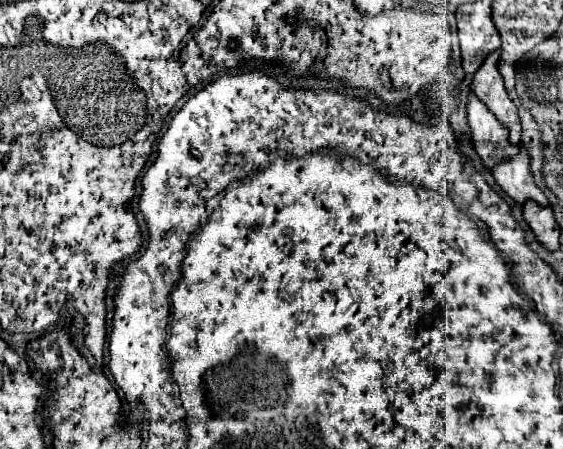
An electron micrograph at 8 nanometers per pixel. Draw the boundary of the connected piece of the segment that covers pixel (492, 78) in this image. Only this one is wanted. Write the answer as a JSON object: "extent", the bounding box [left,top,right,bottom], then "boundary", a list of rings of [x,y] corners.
{"extent":[470,48,520,144],"boundary":[[[498,48],[498,50],[494,50],[492,54],[486,56],[482,66],[476,70],[474,82],[472,82],[470,88],[482,102],[486,102],[488,110],[492,114],[496,114],[496,118],[504,126],[508,126],[510,142],[518,144],[518,140],[520,140],[520,118],[518,118],[518,108],[508,98],[508,92],[504,88],[502,76],[498,72],[500,54],[502,54],[502,50]]]}

